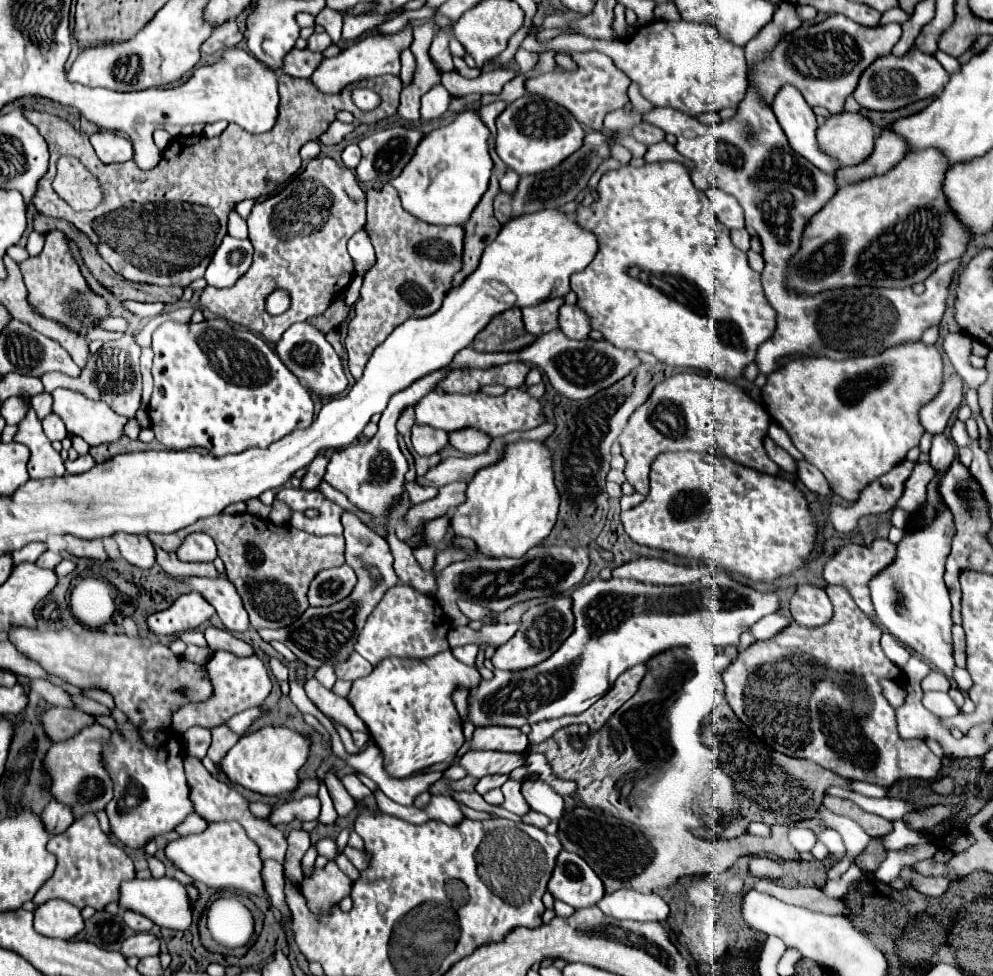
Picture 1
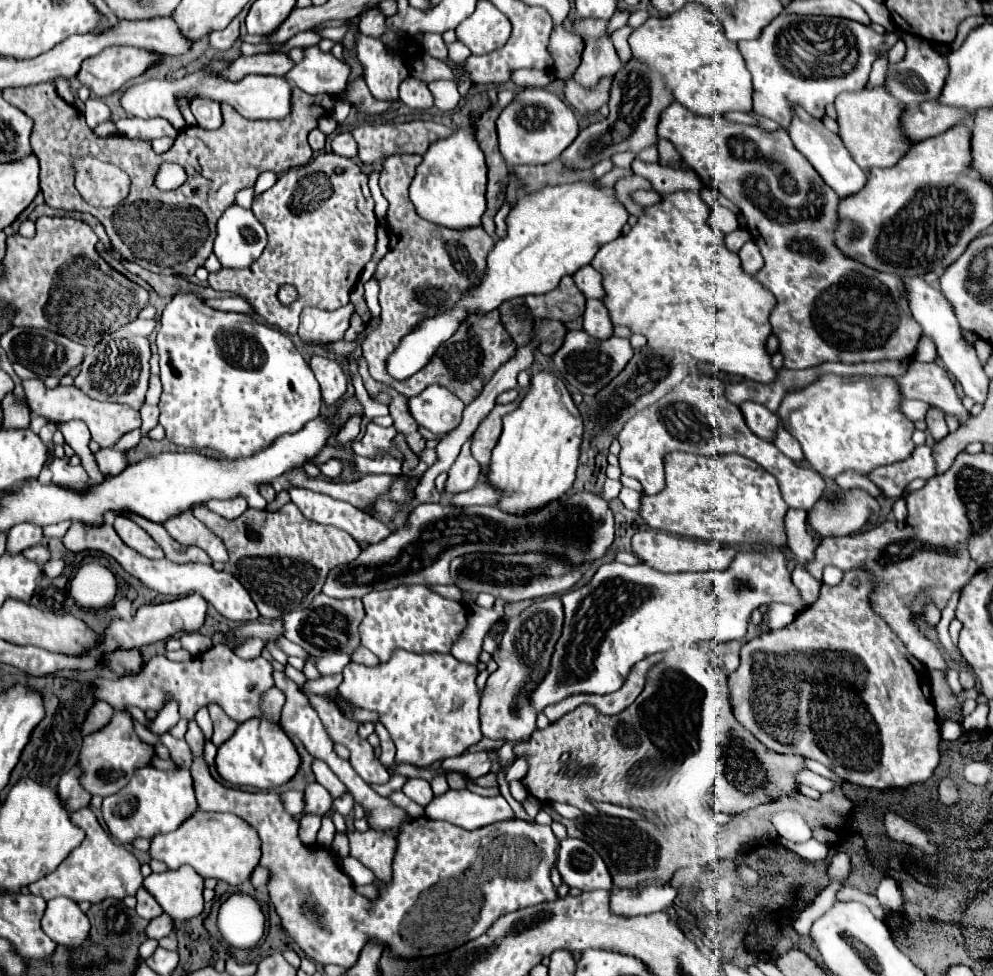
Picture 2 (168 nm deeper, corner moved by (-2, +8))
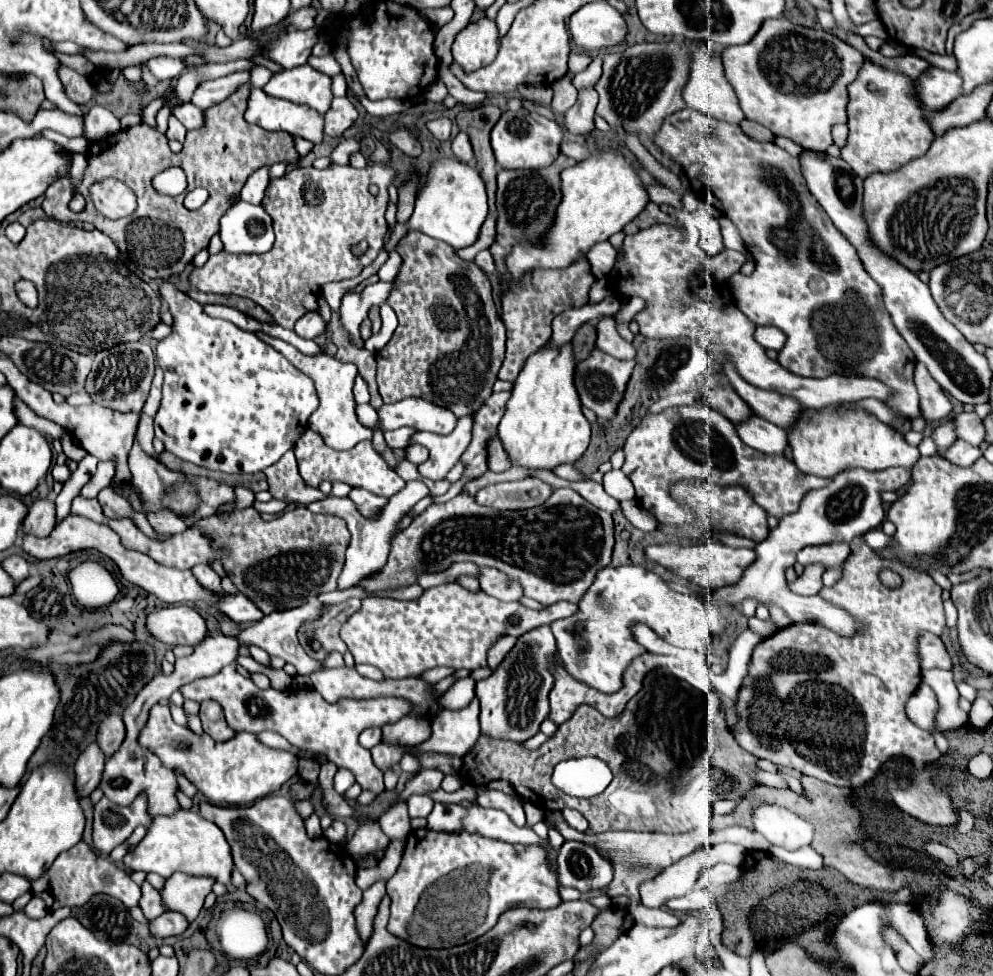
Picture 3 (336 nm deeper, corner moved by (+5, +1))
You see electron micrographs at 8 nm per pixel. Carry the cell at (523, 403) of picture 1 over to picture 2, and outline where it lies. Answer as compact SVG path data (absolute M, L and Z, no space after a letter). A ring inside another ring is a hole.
M430 385L420 395L408 399L410 415L418 425L432 433L446 433L454 429L462 419L464 407L466 405L458 397L440 385Z

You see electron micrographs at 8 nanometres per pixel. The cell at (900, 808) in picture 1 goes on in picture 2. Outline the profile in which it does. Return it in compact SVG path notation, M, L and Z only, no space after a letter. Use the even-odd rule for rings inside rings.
M802 770L796 773L796 782L798 785L805 784L813 787L820 791L820 793L834 789L834 783L832 781L828 781L828 779L824 779L824 777L809 770Z

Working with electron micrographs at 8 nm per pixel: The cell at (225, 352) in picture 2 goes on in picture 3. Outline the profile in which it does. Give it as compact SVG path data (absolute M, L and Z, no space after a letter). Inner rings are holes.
M163 282L159 286L161 298L169 304L169 310L173 314L173 332L159 342L155 356L157 356L157 364L163 368L165 372L165 382L163 382L163 400L161 400L161 408L155 416L155 436L165 444L165 450L173 452L175 456L193 462L197 466L209 468L209 470L221 470L221 472L261 472L267 466L275 464L289 448L295 446L295 442L301 438L301 434L307 430L309 426L309 416L313 414L313 410L317 408L317 392L315 386L311 382L309 376L305 376L303 372L295 370L295 366L291 366L291 362L287 362L287 358L283 358L283 354L279 354L275 348L267 346L265 342L261 342L253 332L245 332L241 328L237 328L233 322L227 320L217 320L211 318L207 314L203 314L203 306L199 302L195 302L193 298L189 298L185 292L181 292L175 284L171 282Z

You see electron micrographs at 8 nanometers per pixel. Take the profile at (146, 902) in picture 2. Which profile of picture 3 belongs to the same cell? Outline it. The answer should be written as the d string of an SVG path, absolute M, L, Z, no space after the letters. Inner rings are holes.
M147 880L143 882L141 890L143 890L143 898L141 898L139 906L141 906L143 914L145 914L149 920L155 920L157 916L161 916L161 914L167 910L167 908L163 906L163 898L161 898L159 890L155 890Z

